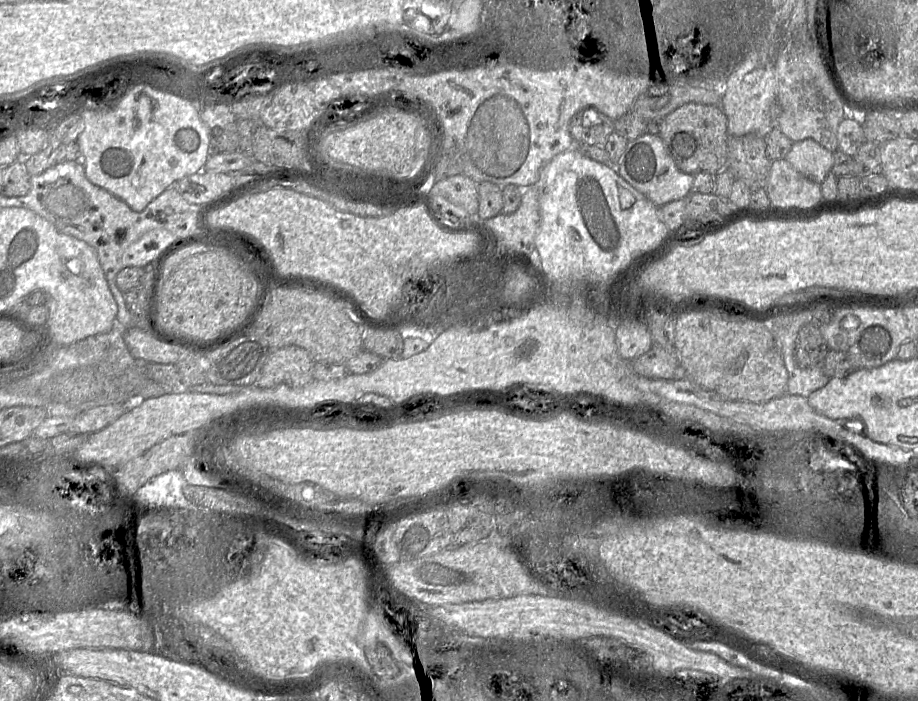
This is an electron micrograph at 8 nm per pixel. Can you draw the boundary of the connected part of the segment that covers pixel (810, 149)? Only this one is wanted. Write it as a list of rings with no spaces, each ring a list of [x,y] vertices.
[[[813,139],[794,142],[785,159],[804,177],[821,184],[831,172],[834,154]]]

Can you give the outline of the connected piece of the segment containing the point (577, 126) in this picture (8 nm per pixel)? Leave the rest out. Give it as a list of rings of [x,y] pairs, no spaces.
[[[594,107],[578,111],[570,120],[569,131],[577,144],[605,146],[608,137],[615,131],[615,122]]]

